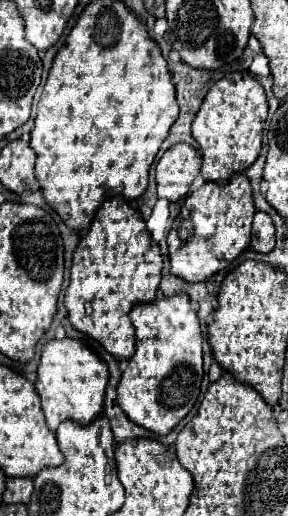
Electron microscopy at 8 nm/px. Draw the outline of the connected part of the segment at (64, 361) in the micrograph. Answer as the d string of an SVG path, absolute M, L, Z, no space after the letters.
M65 337L61 341L57 339L49 341L43 347L35 381L35 389L41 397L47 427L55 431L63 421L89 425L93 419L97 419L103 411L107 379L109 379L107 365L97 355L93 355L79 339Z

